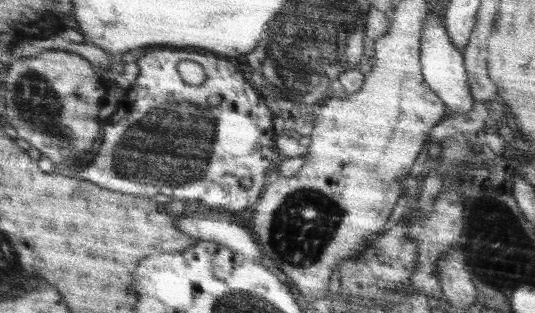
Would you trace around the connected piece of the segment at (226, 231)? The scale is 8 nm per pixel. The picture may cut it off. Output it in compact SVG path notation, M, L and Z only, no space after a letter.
M191 209L178 219L180 223L176 226L186 235L222 244L231 251L240 252L240 255L246 256L247 259L263 262L264 253L255 233L250 227L244 227L236 221L232 213L224 211L216 215L202 215Z

